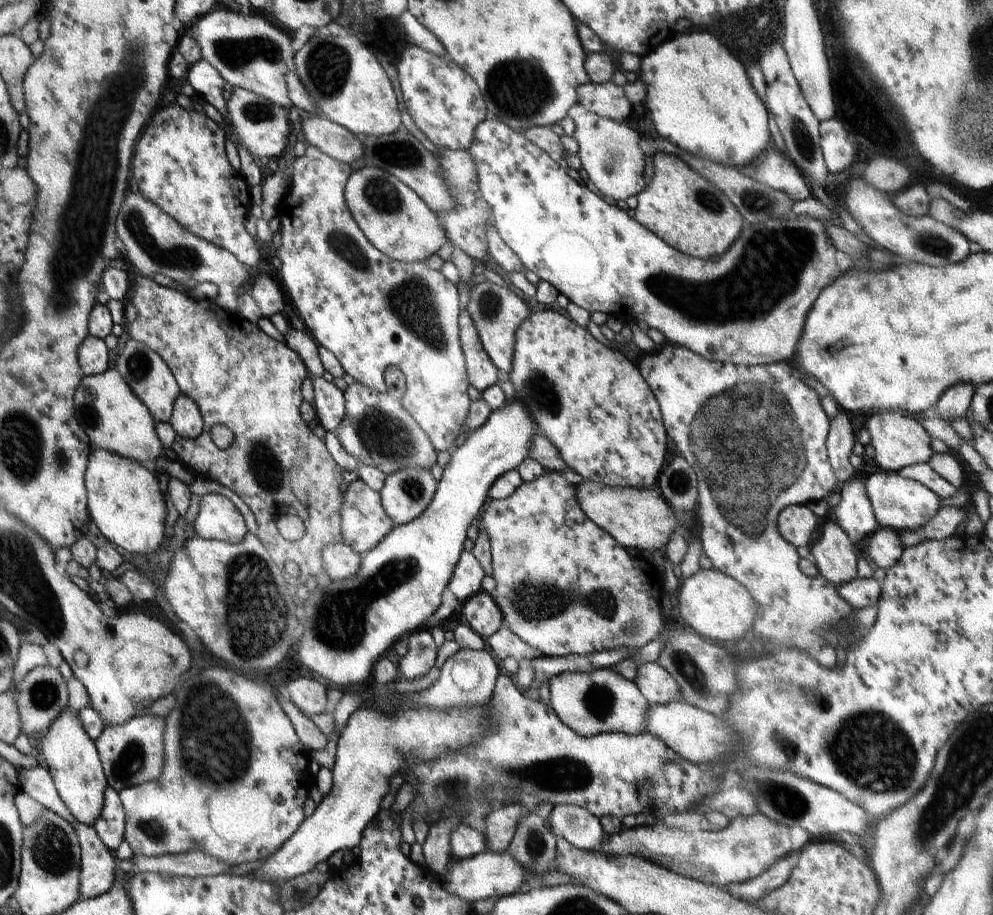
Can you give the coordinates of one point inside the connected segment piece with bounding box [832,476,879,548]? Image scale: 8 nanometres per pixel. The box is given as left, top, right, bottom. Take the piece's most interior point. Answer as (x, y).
(854, 514)

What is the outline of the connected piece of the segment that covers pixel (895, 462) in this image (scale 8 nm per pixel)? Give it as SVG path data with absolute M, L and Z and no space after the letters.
M874 411L869 413L866 422L869 442L875 450L873 457L876 466L882 471L899 472L901 468L918 463L928 463L934 454L931 447L931 436L914 418L901 411Z

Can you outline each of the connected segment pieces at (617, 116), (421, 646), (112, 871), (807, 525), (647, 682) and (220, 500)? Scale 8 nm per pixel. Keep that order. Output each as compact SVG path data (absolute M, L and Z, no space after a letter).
M612 81L580 85L577 89L577 102L586 110L616 122L627 123L632 117L631 102L622 87Z
M422 628L409 634L405 640L409 651L398 662L399 680L416 680L426 676L430 668L434 667L438 654L430 630Z
M78 821L71 825L81 848L80 896L82 899L100 896L115 882L117 861L93 827Z
M808 503L789 505L777 516L778 534L795 548L808 547L810 536L818 526L818 517L812 513Z
M644 661L638 665L633 681L650 706L682 700L678 683L657 662Z
M220 494L202 495L200 511L194 520L199 537L230 544L238 544L249 533L238 508Z

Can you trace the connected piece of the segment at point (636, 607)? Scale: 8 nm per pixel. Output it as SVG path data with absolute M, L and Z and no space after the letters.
M548 472L541 474L536 480L523 482L505 499L492 500L482 514L478 526L480 531L488 533L491 546L491 563L496 592L499 598L495 601L503 614L503 620L508 628L516 633L526 644L537 648L544 656L563 657L566 655L587 655L594 651L617 649L620 647L642 648L652 640L657 640L666 630L661 614L661 579L662 575L656 568L641 558L630 556L626 549L607 530L592 522L580 508L575 486L564 478L563 474Z

